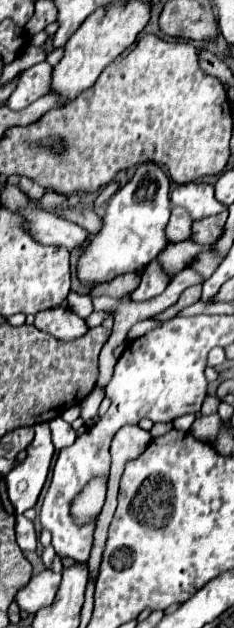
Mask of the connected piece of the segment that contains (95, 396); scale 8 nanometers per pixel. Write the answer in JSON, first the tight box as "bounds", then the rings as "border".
{"bounds":[80,386,105,422],"border":[[[96,386],[85,399],[80,401],[81,418],[84,421],[88,419],[94,419],[96,422],[98,421],[100,418],[98,409],[104,397],[105,390]]]}

